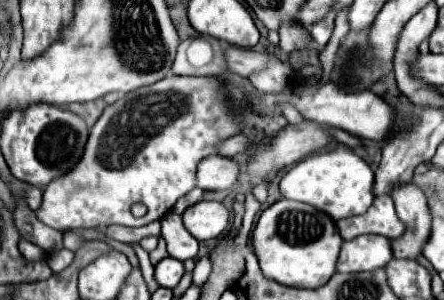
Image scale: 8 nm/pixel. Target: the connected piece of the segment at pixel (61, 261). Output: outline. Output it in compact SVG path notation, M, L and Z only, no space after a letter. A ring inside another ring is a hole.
M61 249L61 251L57 251L57 253L51 253L51 255L47 257L47 261L49 261L49 267L51 267L55 273L63 271L65 267L69 267L73 259L75 259L75 253L73 253L73 251L69 251L69 249Z

